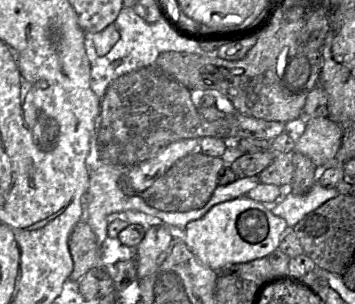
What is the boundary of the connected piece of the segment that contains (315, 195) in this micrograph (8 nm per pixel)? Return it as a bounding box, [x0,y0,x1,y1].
[271,183,339,228]

